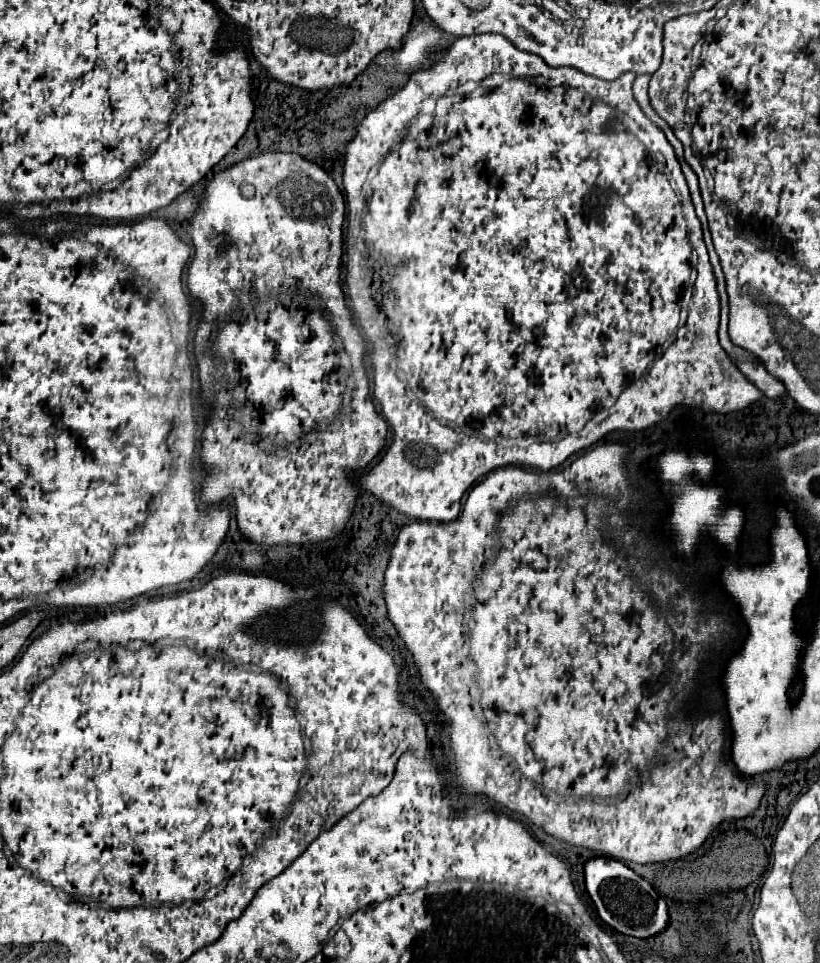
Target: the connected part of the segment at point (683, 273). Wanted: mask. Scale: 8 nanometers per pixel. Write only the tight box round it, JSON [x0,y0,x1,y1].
[343,34,763,522]

